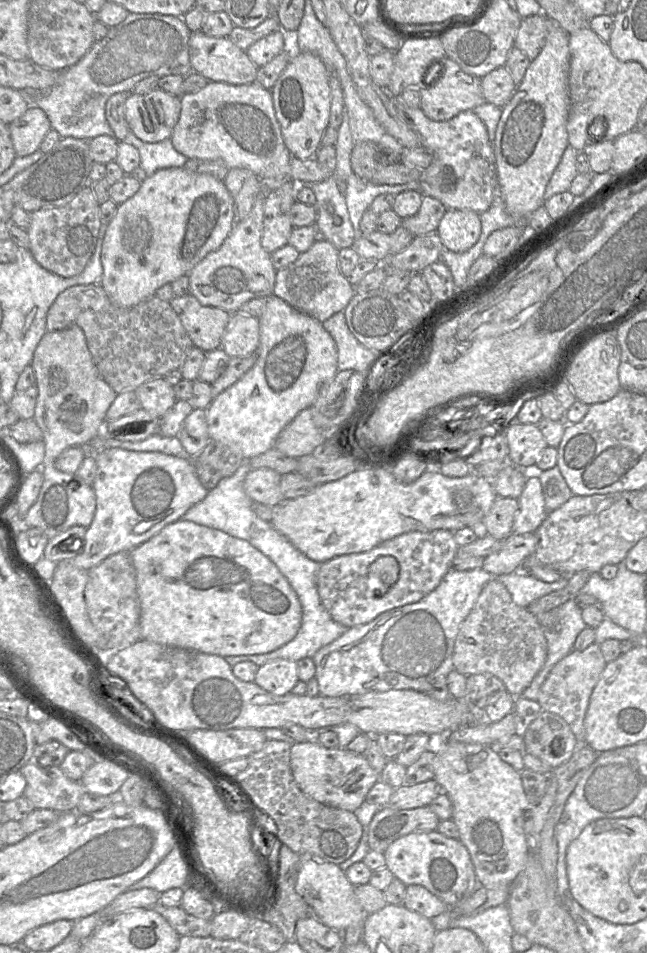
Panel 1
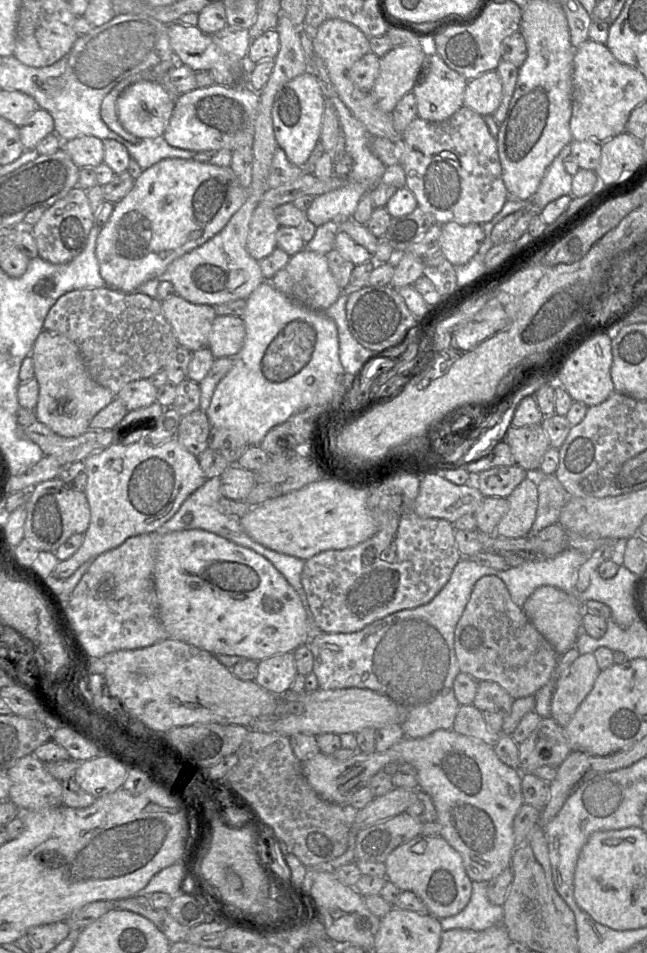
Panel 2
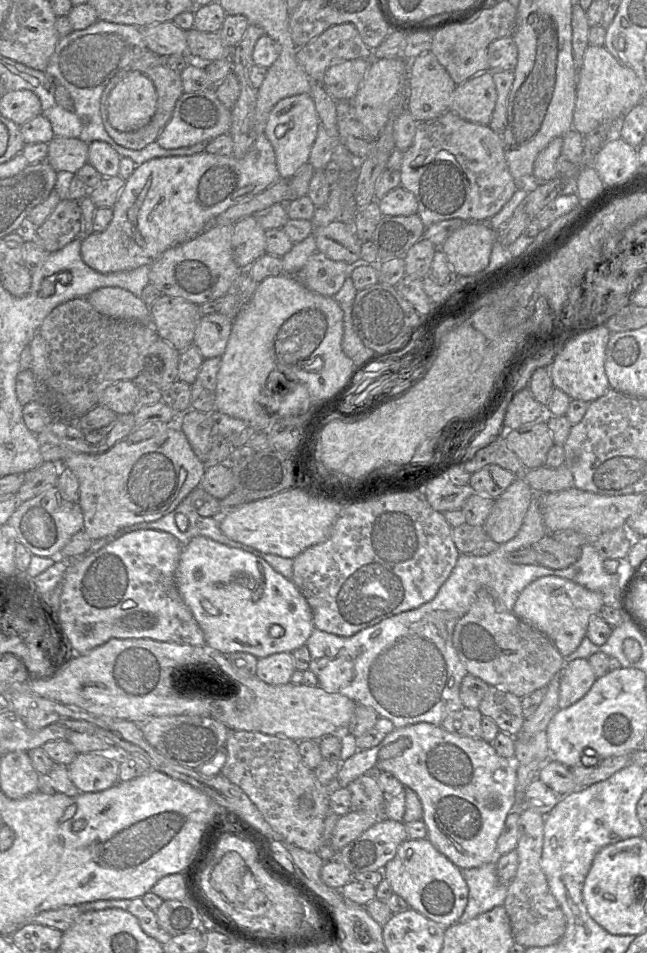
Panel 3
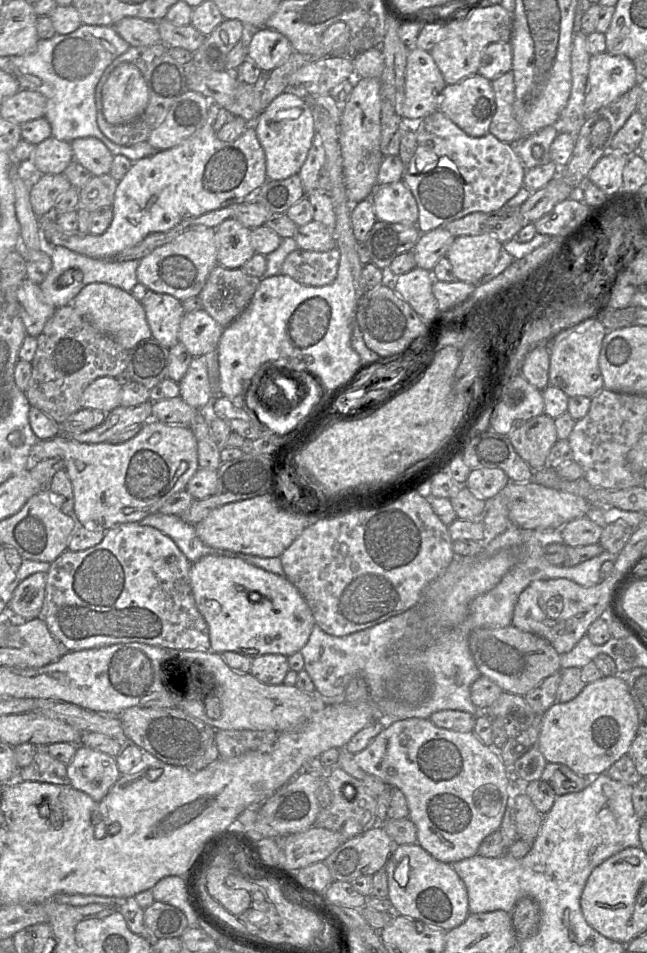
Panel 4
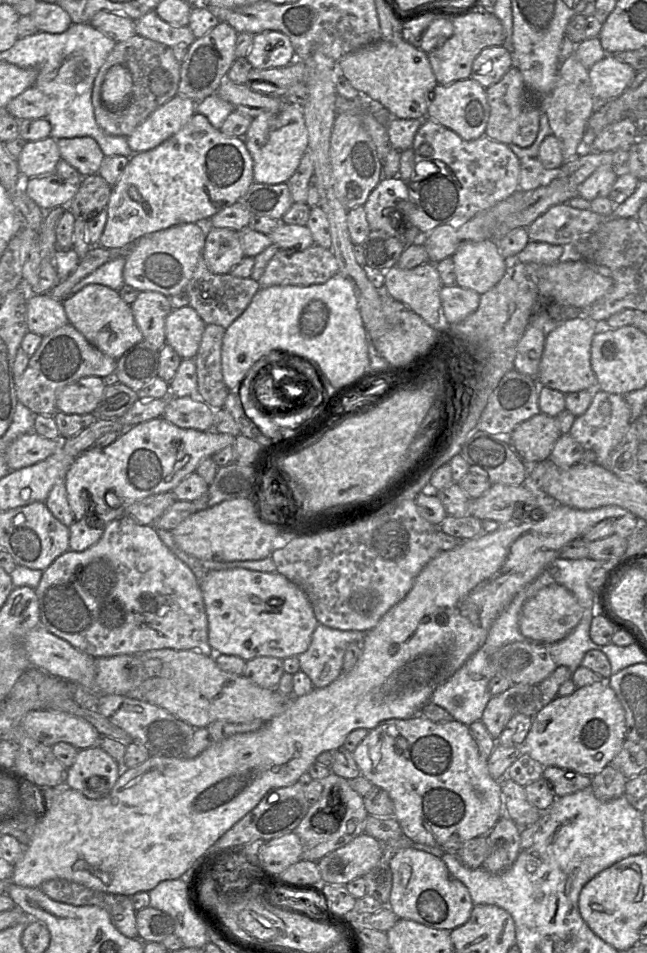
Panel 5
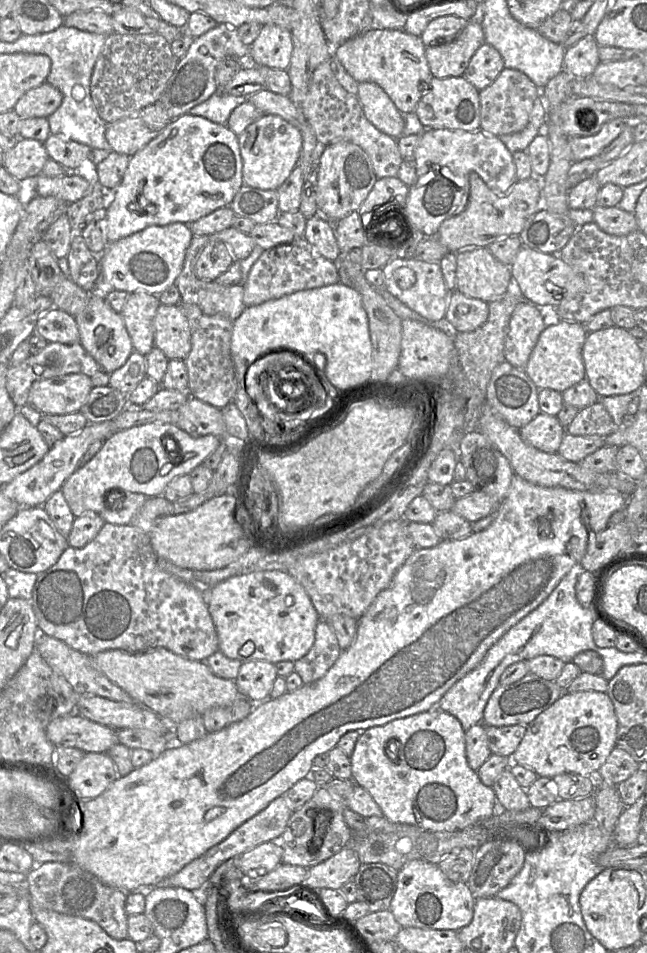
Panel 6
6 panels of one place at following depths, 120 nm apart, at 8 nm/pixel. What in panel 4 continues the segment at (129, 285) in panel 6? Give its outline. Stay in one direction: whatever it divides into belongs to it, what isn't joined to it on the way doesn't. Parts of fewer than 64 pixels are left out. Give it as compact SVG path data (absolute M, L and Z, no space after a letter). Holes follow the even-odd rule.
M202 228L185 232L171 242L154 249L139 260L138 283L150 291L173 296L180 302L197 297L211 270L218 265L215 228Z

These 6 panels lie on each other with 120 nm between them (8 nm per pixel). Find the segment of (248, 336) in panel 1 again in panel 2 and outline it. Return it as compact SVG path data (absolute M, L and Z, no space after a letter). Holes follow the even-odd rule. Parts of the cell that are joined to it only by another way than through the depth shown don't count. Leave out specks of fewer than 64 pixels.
M216 316L207 348L215 359L232 358L242 349L244 339L245 325L241 317Z

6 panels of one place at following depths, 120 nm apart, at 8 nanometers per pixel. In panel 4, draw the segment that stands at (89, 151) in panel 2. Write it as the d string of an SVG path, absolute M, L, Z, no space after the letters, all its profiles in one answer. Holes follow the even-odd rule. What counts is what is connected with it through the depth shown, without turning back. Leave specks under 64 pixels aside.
M50 136L35 146L29 160L42 174L62 174L73 161L71 144Z

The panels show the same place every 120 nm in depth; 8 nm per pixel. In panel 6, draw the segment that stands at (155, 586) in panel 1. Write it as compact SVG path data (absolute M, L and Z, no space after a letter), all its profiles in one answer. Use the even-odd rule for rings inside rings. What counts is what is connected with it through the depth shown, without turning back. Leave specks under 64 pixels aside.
M259 571L230 577L209 590L207 607L217 633L218 650L241 663L260 660L276 664L301 659L314 644L315 628L320 620L303 586L286 571Z

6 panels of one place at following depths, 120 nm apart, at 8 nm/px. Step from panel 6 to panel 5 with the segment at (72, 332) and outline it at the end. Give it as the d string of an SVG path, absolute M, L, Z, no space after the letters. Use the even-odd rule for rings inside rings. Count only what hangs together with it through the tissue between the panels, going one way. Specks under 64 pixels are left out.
M29 294L26 320L28 331L45 336L69 323L61 300L47 294Z

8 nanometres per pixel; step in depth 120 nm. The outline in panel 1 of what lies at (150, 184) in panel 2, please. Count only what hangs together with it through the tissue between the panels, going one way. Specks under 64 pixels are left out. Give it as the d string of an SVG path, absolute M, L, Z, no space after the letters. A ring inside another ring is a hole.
M184 167L160 169L154 174L147 176L147 178L141 182L139 190L131 198L118 205L115 216L108 224L101 249L101 263L103 267L101 286L115 305L123 308L133 307L154 296L156 290L161 286L171 284L177 278L187 275L210 252L215 251L222 245L233 226L233 198L223 181L206 173L196 173L186 170Z

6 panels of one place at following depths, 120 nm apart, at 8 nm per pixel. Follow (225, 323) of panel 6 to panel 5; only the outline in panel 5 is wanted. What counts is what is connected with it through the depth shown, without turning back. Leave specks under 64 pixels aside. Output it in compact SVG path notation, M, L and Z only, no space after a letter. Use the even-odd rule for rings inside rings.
M206 324L198 352L194 358L198 397L213 410L222 409L229 393L222 374L221 349L223 327Z

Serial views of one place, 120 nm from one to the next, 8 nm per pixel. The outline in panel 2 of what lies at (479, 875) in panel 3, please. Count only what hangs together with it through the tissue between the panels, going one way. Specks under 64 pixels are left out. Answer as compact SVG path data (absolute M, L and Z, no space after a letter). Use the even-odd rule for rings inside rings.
M487 882L472 883L471 898L458 914L440 919L442 931L470 929L482 931L497 924L503 924L503 906L493 904L487 896Z

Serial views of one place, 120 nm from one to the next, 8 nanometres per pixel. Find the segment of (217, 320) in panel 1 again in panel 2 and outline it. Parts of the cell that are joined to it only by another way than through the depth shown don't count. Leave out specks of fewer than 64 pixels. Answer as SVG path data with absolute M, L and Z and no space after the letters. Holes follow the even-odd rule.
M173 295L161 302L161 308L180 347L190 352L207 348L212 323L216 318L212 306L192 304Z

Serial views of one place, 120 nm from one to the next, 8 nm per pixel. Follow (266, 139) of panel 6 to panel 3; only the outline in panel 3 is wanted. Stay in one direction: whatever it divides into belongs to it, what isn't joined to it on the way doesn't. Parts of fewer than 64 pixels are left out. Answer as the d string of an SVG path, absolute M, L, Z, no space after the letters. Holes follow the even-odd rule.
M311 94L285 97L275 104L269 113L264 134L273 146L280 178L290 179L308 162L319 124L320 120Z

